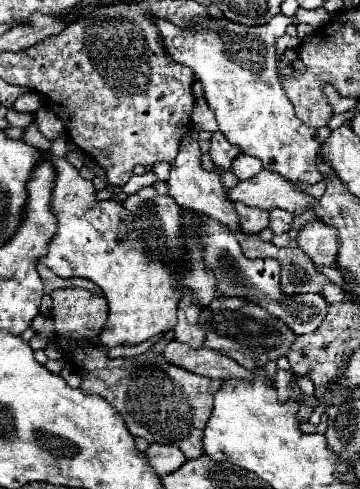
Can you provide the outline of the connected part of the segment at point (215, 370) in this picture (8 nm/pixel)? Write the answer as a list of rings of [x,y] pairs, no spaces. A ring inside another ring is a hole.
[[[171,340],[163,356],[167,362],[181,366],[199,376],[209,376],[209,378],[219,378],[219,380],[225,380],[225,378],[247,378],[249,380],[251,378],[251,372],[241,368],[229,356],[209,352],[205,348],[195,350],[179,340]]]

